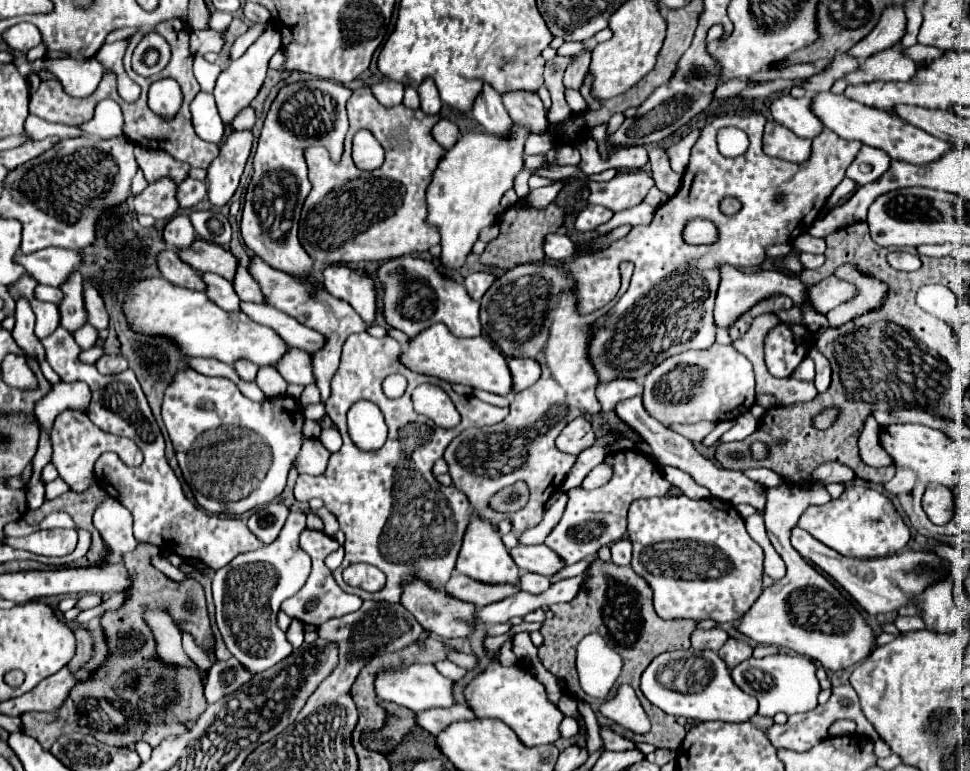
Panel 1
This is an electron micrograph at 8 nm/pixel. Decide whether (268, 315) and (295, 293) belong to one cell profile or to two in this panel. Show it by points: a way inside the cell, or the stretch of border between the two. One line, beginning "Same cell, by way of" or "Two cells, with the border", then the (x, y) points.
Two cells, with the border (266, 303), (278, 308), (281, 312), (285, 312), (285, 314), (289, 314), (289, 316), (293, 316), (303, 326), (314, 330)

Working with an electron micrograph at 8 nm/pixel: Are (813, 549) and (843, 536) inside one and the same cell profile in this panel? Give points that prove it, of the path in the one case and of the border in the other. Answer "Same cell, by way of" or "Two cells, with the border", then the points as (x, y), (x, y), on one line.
Two cells, with the border (797, 525), (799, 528), (809, 532), (813, 538), (825, 544), (825, 546), (836, 550), (839, 554), (848, 558), (869, 559), (895, 554)

